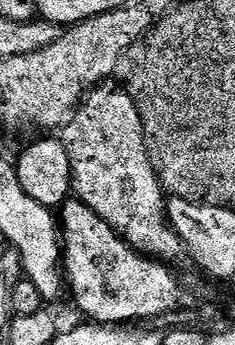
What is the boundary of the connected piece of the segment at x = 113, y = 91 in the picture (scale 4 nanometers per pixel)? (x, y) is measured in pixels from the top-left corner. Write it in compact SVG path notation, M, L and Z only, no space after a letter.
M101 84L95 90L88 91L81 107L76 111L76 115L65 124L62 128L62 141L66 148L66 156L70 156L70 172L72 173L72 194L79 201L85 202L94 212L98 212L98 216L102 216L102 220L106 220L106 224L110 224L110 228L114 228L114 232L120 235L125 242L129 242L139 254L145 254L147 258L155 258L157 262L165 264L175 263L175 258L182 254L180 238L172 230L172 225L168 223L168 207L166 205L166 191L160 185L158 176L154 172L154 168L150 164L150 156L146 152L146 140L144 139L144 129L142 128L142 116L138 116L138 108L134 104L134 100L130 100L130 96L116 84Z

